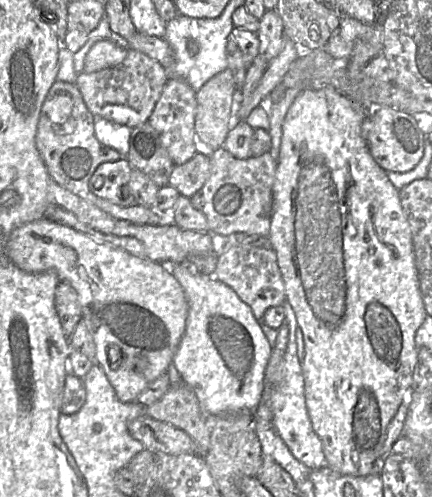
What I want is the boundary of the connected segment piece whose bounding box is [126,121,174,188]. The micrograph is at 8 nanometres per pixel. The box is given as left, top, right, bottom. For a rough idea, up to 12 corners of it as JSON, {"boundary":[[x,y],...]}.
{"boundary":[[146,121],[132,128],[126,159],[159,187],[174,163]]}

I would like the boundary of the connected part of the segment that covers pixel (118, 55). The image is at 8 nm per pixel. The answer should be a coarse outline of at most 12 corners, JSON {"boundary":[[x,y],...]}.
{"boundary":[[116,39],[95,42],[84,60],[91,73],[121,63],[128,48]]}

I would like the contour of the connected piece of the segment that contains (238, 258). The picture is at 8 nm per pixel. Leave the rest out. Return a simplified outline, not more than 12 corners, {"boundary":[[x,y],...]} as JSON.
{"boundary":[[216,244],[214,277],[262,321],[285,301],[273,249]]}

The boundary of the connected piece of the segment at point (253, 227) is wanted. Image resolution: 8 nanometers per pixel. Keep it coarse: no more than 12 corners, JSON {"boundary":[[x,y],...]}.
{"boundary":[[223,146],[190,197],[216,238],[268,236],[277,161]]}

